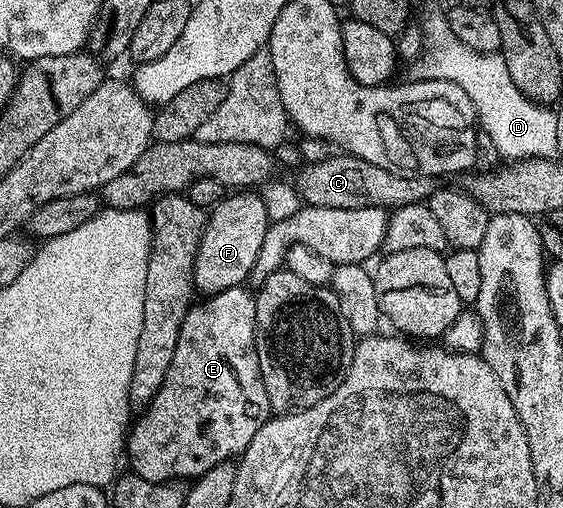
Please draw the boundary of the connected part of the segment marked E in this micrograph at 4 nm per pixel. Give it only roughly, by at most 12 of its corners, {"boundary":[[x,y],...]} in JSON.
{"boundary":[[213,292],[126,440],[155,484],[239,457],[270,418],[256,298]]}

